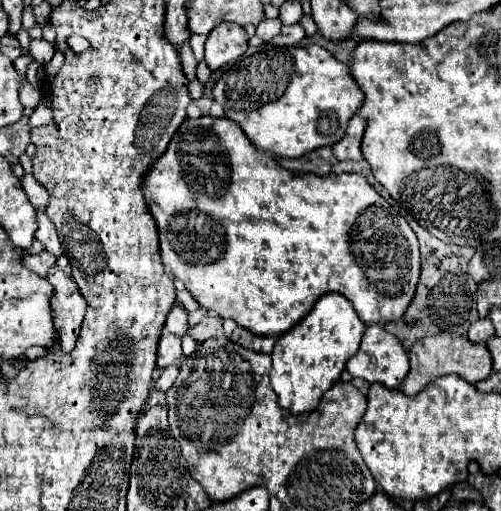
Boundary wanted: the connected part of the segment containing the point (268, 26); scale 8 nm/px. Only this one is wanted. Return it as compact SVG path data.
M275 18L275 20L263 20L259 26L257 26L257 34L263 38L263 40L271 40L271 38L275 38L279 32L281 32L281 28L283 28L283 24L281 24L281 20L279 18Z

